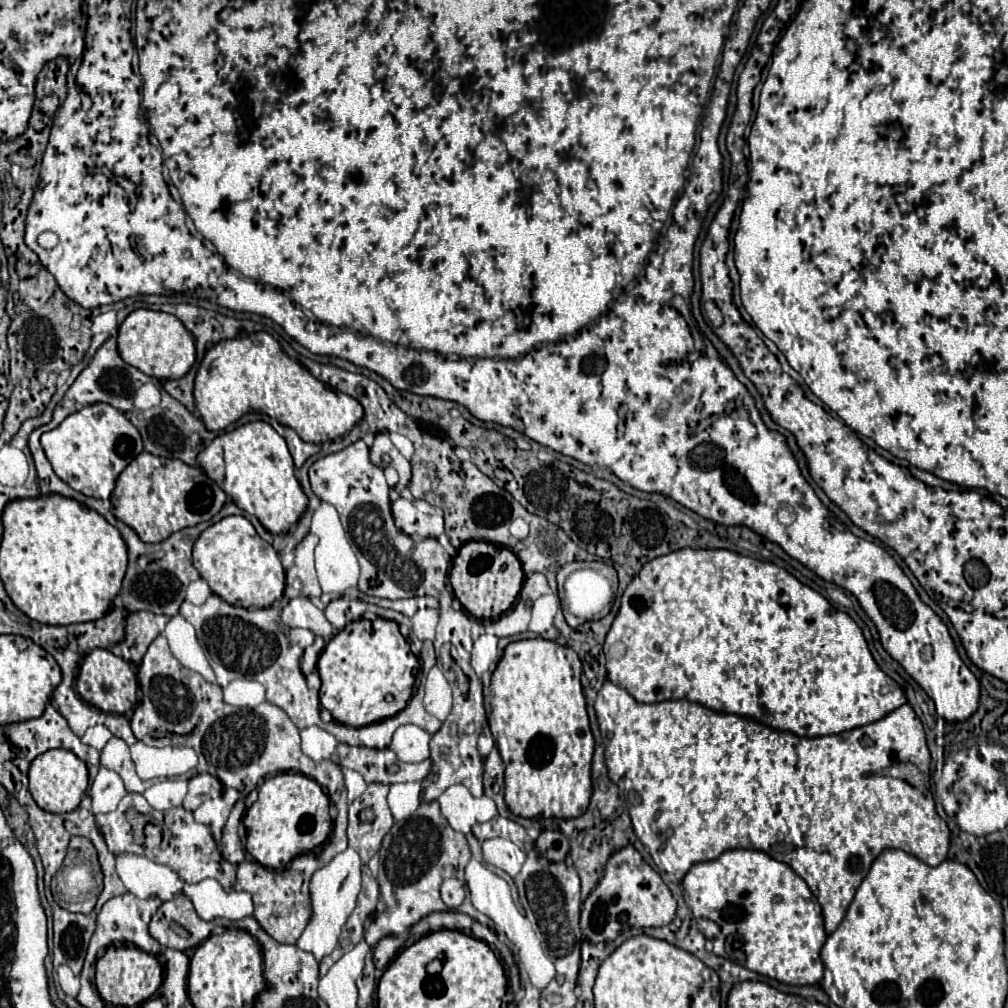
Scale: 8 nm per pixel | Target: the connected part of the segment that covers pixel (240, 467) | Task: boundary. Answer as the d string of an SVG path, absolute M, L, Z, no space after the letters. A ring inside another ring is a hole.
M263 421L241 425L215 437L197 457L203 471L213 479L239 509L255 515L269 533L287 533L305 513L307 495L295 479L293 457L285 439Z

